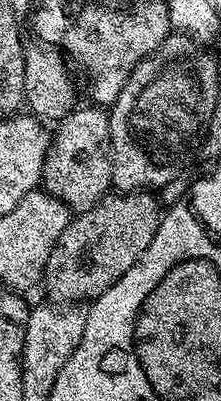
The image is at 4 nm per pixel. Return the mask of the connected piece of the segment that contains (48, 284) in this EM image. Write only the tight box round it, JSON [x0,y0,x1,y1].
[42,191,162,302]

